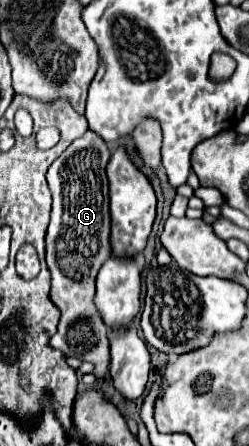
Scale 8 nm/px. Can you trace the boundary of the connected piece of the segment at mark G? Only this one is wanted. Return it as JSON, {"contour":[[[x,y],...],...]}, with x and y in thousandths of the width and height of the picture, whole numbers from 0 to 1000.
{"contour":[[[357,294],[301,312],[189,383],[189,410],[213,437],[205,500],[189,513],[189,599],[205,608],[205,675],[245,697],[205,774],[317,809],[373,814],[382,850],[430,845],[438,827],[430,733],[398,720],[398,702],[373,684],[390,608],[446,576],[438,419],[422,392],[438,352],[446,339],[430,339],[422,316]]]}

